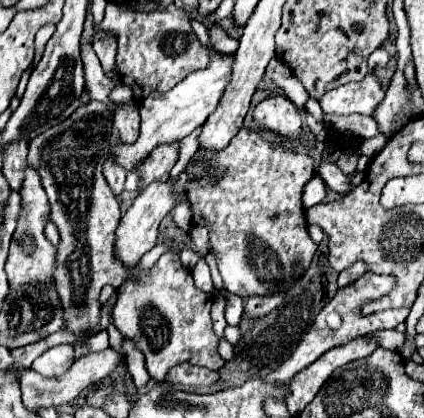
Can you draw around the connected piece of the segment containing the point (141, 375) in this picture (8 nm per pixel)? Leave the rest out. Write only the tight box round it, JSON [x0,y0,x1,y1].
[123,339,150,389]

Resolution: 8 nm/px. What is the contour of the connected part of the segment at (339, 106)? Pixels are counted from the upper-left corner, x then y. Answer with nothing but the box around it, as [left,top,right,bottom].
[319,73,385,115]

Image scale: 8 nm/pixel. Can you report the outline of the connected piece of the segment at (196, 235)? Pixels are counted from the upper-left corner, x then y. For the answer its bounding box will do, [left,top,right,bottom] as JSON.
[190,227,208,255]

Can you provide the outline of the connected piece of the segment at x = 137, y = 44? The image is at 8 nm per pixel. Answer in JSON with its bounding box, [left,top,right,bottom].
[93,1,211,91]

